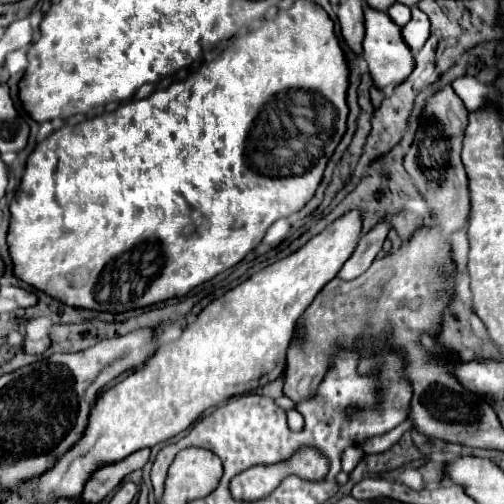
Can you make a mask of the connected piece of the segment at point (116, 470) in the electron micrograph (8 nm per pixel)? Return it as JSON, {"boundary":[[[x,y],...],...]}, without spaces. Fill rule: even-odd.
{"boundary":[[[140,449],[134,455],[128,455],[118,463],[106,463],[106,465],[98,467],[86,481],[82,499],[86,503],[100,503],[110,491],[114,491],[122,483],[122,479],[128,473],[142,469],[146,465],[148,457],[150,457],[150,449]]]}

